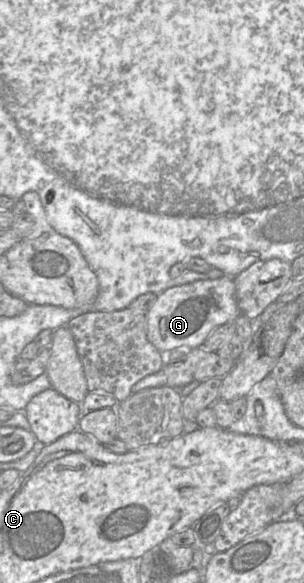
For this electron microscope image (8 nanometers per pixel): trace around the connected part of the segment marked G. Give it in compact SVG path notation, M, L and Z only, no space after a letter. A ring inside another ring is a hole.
M223 275L217 279L174 286L158 294L155 303L146 313L147 338L160 352L177 347L193 349L202 346L213 330L229 322L234 322L235 334L243 343L250 339L254 321L239 310L234 277Z

